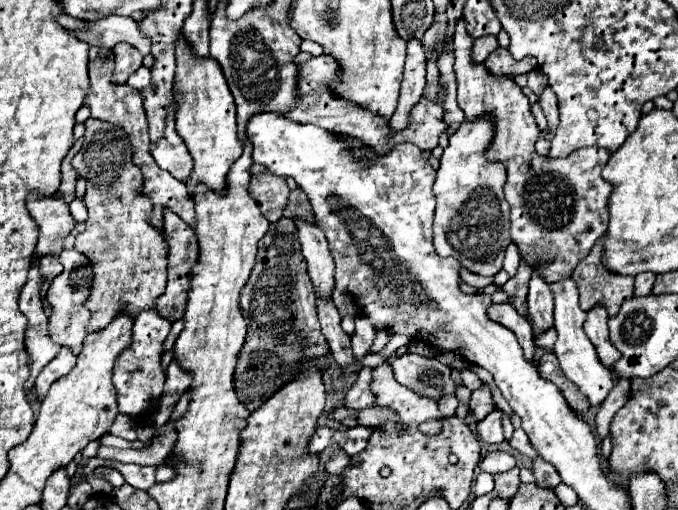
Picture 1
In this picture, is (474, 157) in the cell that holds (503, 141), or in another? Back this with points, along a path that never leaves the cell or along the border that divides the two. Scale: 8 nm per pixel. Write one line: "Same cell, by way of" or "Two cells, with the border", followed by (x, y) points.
Two cells, with the border (466, 121), (478, 121), (483, 117), (493, 120), (495, 126), (494, 137), (486, 150), (485, 157), (489, 161), (504, 164), (507, 170), (505, 186)

